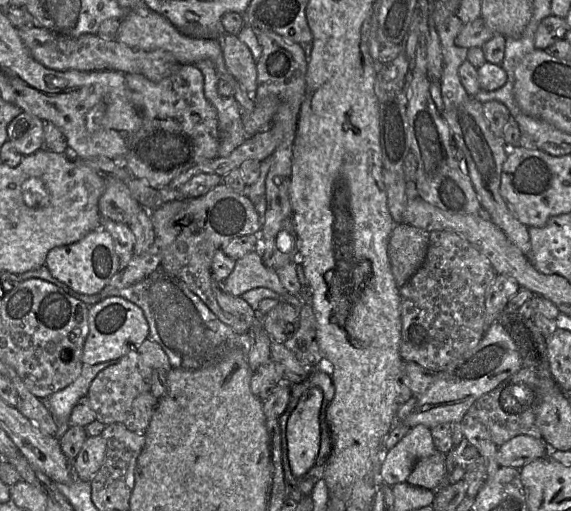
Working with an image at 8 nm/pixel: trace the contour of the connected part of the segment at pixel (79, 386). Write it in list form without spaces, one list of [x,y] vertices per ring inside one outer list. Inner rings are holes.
[[[111,360],[95,365],[83,365],[79,377],[64,389],[50,395],[45,403],[57,424],[56,438],[60,439],[70,428],[70,416],[74,406],[88,395],[94,378],[107,367],[117,364],[119,360]]]

